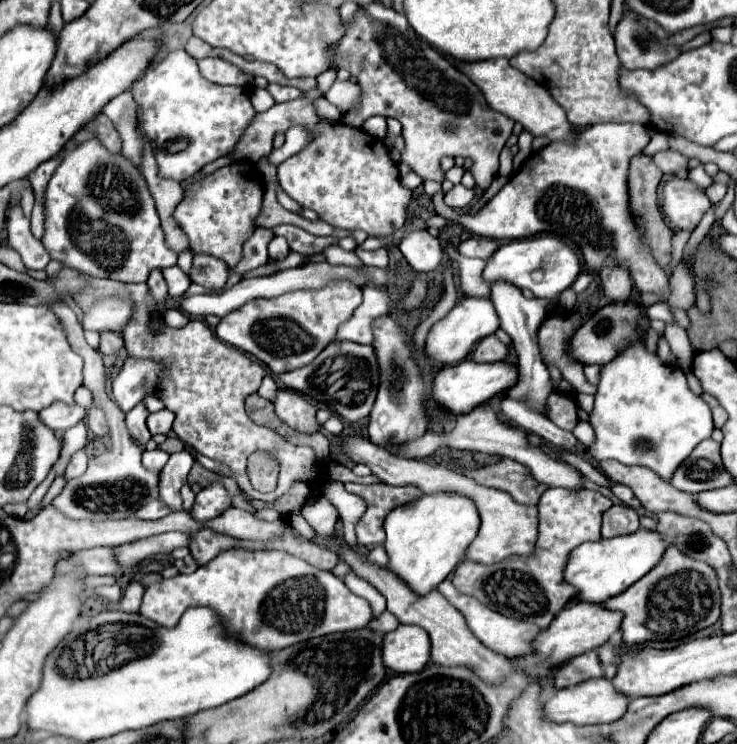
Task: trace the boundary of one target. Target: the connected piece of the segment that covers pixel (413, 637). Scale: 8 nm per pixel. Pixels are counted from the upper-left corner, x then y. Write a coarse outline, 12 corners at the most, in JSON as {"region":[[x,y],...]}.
{"region":[[397,626],[383,636],[381,658],[395,674],[423,670],[429,634]]}

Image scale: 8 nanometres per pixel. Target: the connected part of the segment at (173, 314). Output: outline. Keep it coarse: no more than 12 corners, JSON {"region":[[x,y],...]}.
{"region":[[167,310],[165,322],[173,328],[181,328],[189,318],[179,310]]}

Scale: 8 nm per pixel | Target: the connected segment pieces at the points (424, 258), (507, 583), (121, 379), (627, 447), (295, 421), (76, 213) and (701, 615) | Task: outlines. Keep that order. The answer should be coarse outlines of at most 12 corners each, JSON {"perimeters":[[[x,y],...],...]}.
{"perimeters":[[[409,228],[397,246],[417,272],[443,262],[439,238]],[[549,488],[533,556],[463,560],[453,586],[545,630],[573,598],[569,550],[601,538],[611,500]],[[127,358],[113,380],[123,412],[139,404],[165,372],[153,358]],[[631,342],[601,366],[597,462],[665,482],[713,432],[683,370]],[[279,388],[275,414],[293,430],[319,432],[317,406],[301,392]],[[99,138],[45,190],[53,260],[145,282],[177,264],[141,170]],[[669,546],[625,594],[621,640],[685,640],[719,618],[715,572]]]}

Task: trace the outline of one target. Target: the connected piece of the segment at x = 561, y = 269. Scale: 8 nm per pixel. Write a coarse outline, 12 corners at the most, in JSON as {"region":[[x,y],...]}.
{"region":[[553,236],[501,244],[483,280],[555,298],[581,258]]}

